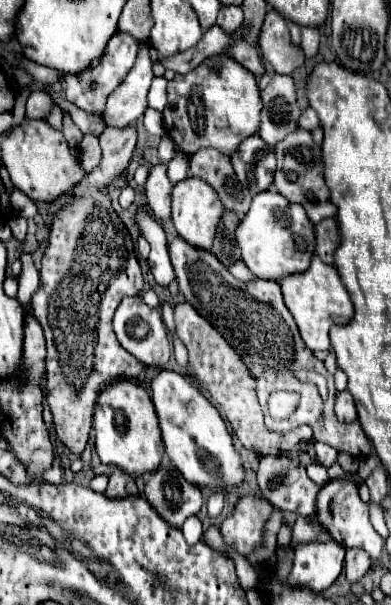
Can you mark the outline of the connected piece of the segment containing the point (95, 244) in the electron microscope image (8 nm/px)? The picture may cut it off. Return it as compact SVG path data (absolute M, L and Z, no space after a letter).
M128 125L128 129L114 129L104 127L100 133L100 147L104 151L104 157L100 165L88 173L82 183L74 189L72 197L74 203L62 209L52 223L50 231L50 243L46 247L44 259L42 259L42 271L40 271L40 287L32 297L32 313L38 319L38 323L44 329L46 339L46 369L48 369L48 405L52 409L54 417L54 431L58 439L76 455L84 451L90 439L92 429L92 417L94 417L94 403L98 399L98 393L116 379L136 379L144 365L130 357L128 351L122 349L118 339L112 331L112 317L114 309L120 305L124 297L140 295L144 289L142 271L138 265L138 259L134 255L134 245L128 229L116 215L116 211L110 205L110 199L106 193L114 185L118 177L124 175L128 169L132 151L136 147L136 127Z

